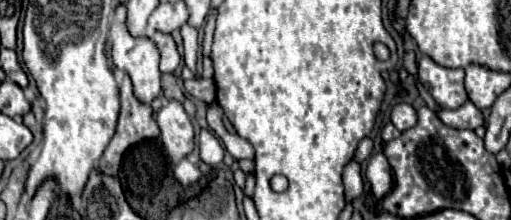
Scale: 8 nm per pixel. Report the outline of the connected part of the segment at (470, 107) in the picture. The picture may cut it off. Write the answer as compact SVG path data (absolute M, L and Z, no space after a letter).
M468 100L464 102L460 108L456 110L448 110L448 108L438 108L436 110L436 116L450 128L478 128L484 124L484 118L482 118L482 112Z

